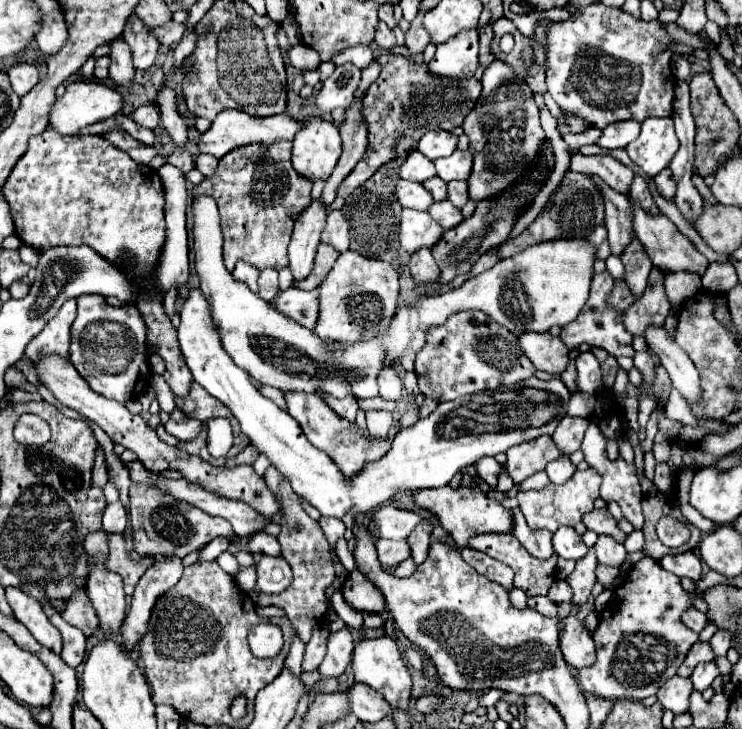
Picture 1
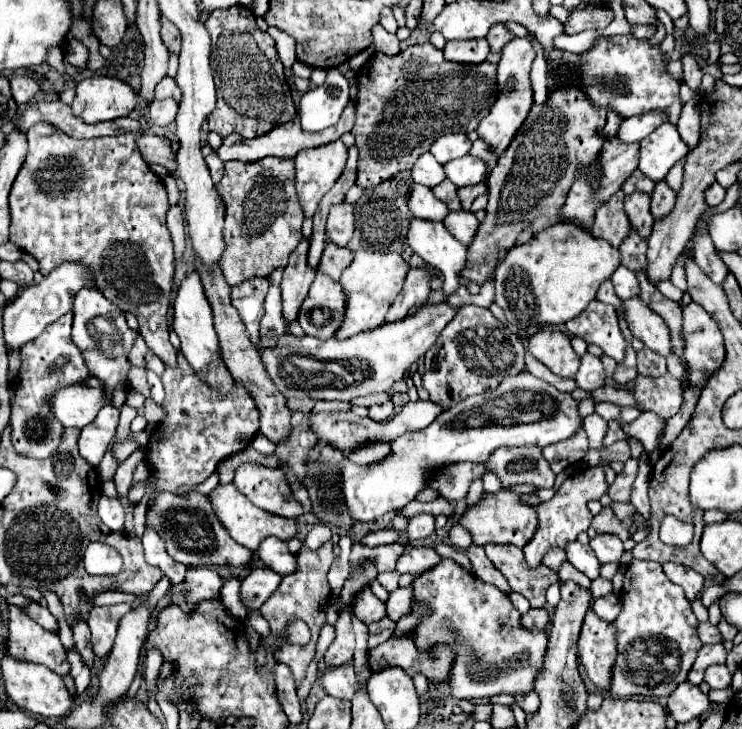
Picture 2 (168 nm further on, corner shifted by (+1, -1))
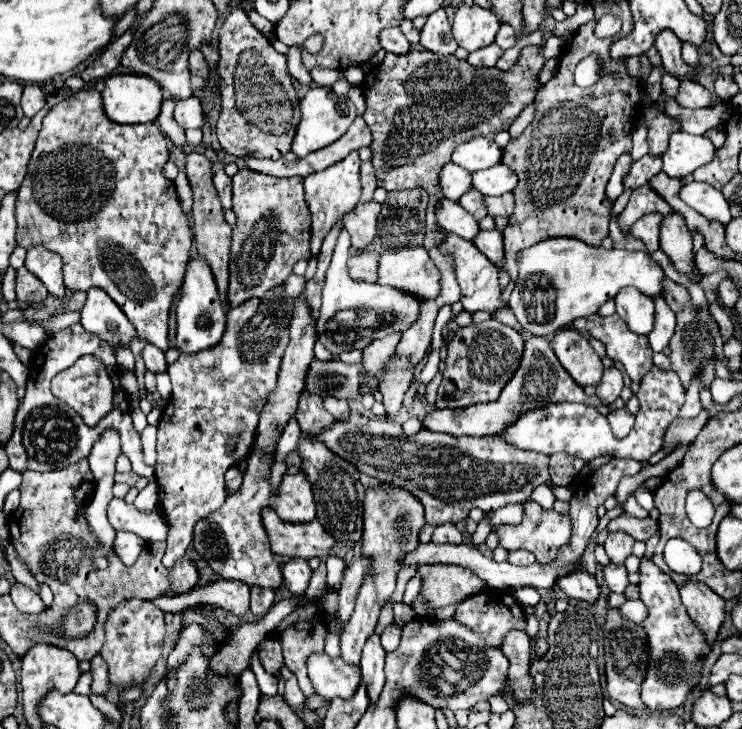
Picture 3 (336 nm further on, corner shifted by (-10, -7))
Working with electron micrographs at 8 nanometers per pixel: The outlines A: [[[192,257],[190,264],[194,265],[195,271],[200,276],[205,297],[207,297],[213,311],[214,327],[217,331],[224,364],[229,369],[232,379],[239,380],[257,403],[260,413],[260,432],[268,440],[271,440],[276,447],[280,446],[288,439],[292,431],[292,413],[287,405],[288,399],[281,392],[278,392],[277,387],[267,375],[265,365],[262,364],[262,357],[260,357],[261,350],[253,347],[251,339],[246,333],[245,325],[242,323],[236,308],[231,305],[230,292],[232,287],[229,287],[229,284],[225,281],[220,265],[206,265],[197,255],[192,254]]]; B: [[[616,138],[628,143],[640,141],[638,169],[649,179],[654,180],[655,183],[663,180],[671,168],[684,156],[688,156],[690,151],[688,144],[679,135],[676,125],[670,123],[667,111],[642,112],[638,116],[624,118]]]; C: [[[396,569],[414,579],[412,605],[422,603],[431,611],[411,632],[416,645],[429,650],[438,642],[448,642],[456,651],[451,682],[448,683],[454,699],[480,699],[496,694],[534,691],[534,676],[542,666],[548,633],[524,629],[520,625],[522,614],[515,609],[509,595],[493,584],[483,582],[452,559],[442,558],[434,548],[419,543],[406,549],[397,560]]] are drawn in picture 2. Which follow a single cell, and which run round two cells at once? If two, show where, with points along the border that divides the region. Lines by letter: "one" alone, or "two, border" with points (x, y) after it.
A: one
B: two, border (669, 123), (666, 122), (656, 127), (640, 141)
C: two, border (442, 558), (428, 571), (414, 579)

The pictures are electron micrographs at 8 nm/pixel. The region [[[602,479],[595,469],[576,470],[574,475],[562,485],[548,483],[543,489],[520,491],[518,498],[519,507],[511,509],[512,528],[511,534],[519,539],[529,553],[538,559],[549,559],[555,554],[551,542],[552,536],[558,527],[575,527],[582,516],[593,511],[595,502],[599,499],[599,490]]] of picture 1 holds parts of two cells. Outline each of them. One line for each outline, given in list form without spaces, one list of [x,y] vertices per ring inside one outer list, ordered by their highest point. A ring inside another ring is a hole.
[[[595,469],[576,470],[574,475],[562,485],[548,483],[543,489],[520,491],[516,497],[520,511],[522,511],[527,525],[535,530],[548,530],[554,534],[561,526],[575,527],[582,516],[593,511],[595,502],[599,499],[602,479]]]
[[[519,507],[511,509],[511,518],[511,534],[515,539],[519,539],[529,553],[538,559],[549,559],[555,554],[551,542],[553,533],[548,530],[531,529]]]

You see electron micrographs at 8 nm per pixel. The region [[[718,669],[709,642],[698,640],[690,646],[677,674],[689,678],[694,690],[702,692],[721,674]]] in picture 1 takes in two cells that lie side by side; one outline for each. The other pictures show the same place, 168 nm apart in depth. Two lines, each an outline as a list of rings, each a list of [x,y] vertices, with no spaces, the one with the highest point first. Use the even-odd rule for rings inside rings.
[[[699,641],[690,646],[686,657],[677,669],[679,677],[689,678],[698,663],[714,660],[709,642]]]
[[[714,660],[706,663],[698,663],[689,680],[695,691],[702,692],[710,687],[711,683],[721,674]]]

